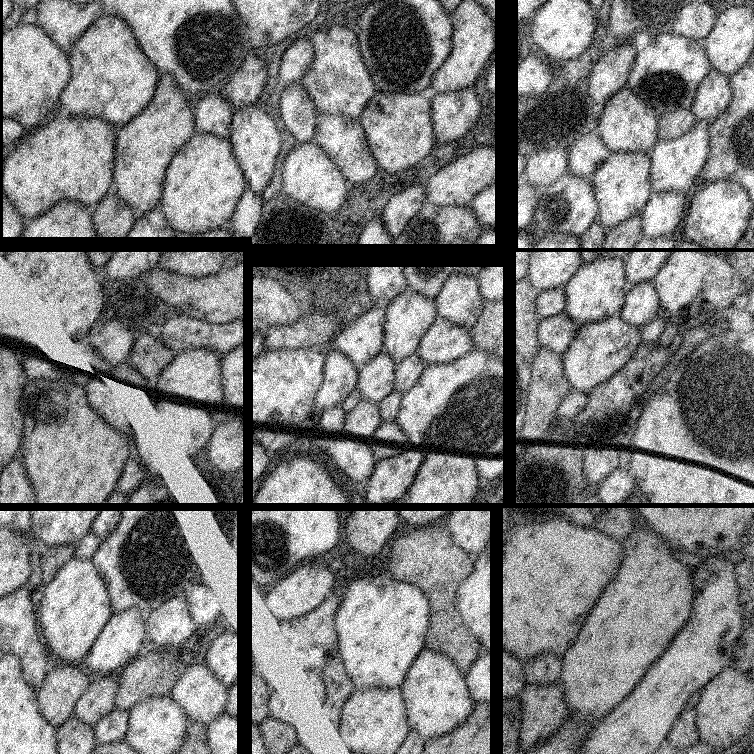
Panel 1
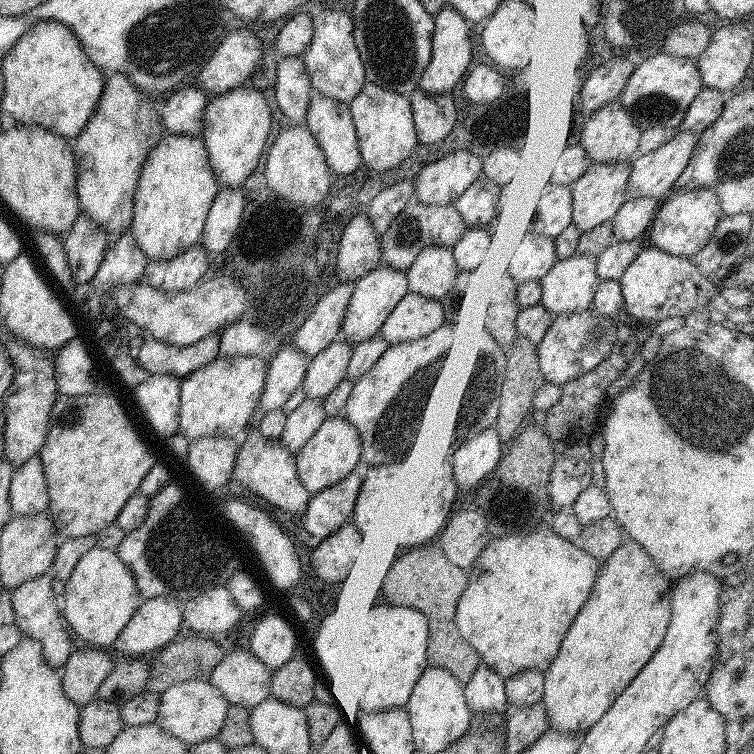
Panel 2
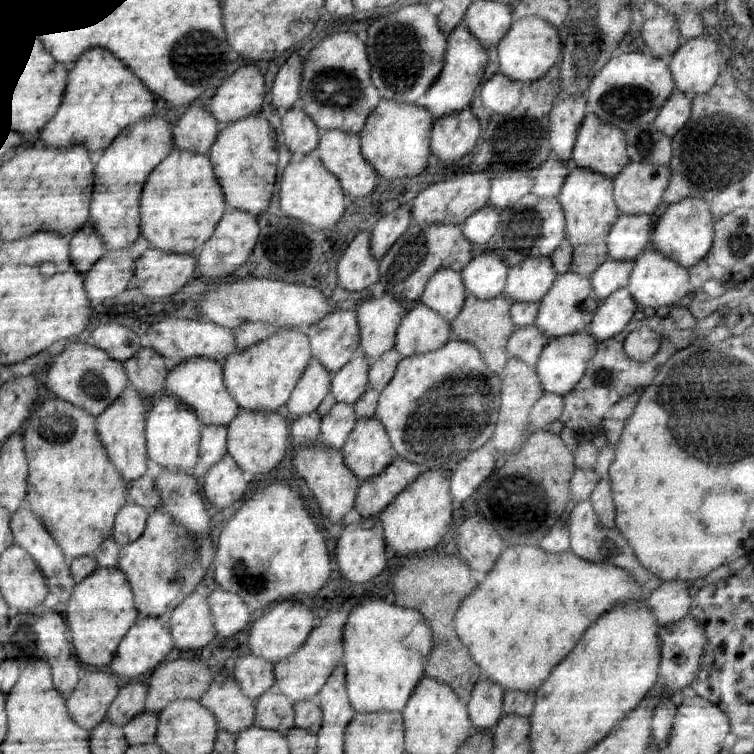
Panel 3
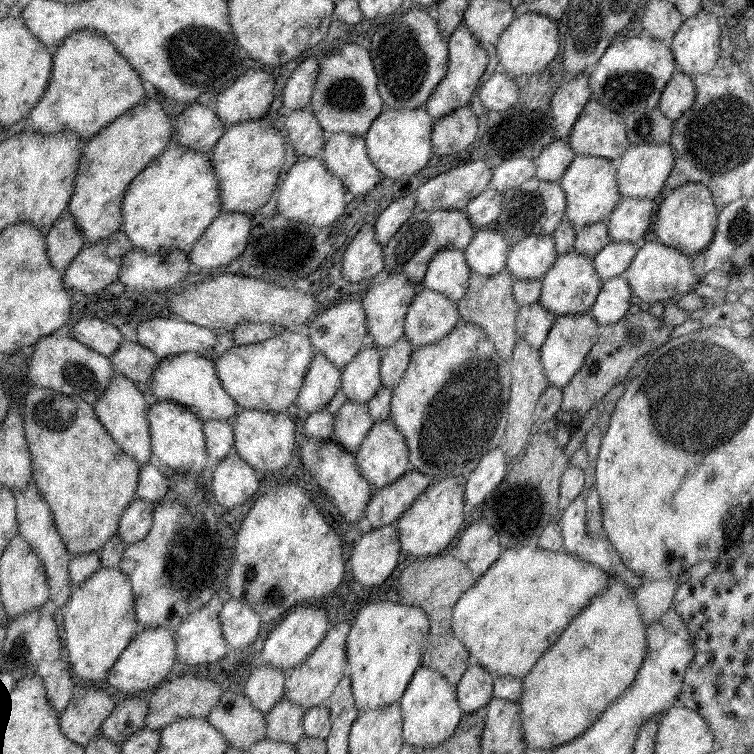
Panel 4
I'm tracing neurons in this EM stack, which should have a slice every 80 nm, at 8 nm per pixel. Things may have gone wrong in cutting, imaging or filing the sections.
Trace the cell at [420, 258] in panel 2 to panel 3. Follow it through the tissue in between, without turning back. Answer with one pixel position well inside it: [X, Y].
[444, 292]

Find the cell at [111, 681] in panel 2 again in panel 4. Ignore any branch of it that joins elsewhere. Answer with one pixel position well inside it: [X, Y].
[129, 716]

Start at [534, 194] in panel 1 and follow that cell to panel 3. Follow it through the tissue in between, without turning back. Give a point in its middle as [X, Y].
[477, 230]

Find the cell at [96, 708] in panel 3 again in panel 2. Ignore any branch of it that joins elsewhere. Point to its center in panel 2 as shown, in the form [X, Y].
[86, 668]

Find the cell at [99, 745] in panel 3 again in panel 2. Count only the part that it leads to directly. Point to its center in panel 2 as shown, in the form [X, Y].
[100, 722]

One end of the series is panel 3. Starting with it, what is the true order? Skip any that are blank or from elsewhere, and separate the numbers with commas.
3, 4, 1, 2

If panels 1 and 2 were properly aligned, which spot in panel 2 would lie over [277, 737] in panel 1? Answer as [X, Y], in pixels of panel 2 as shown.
[323, 723]

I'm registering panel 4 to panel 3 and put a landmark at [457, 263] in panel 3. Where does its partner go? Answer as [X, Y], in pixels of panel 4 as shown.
[457, 247]

